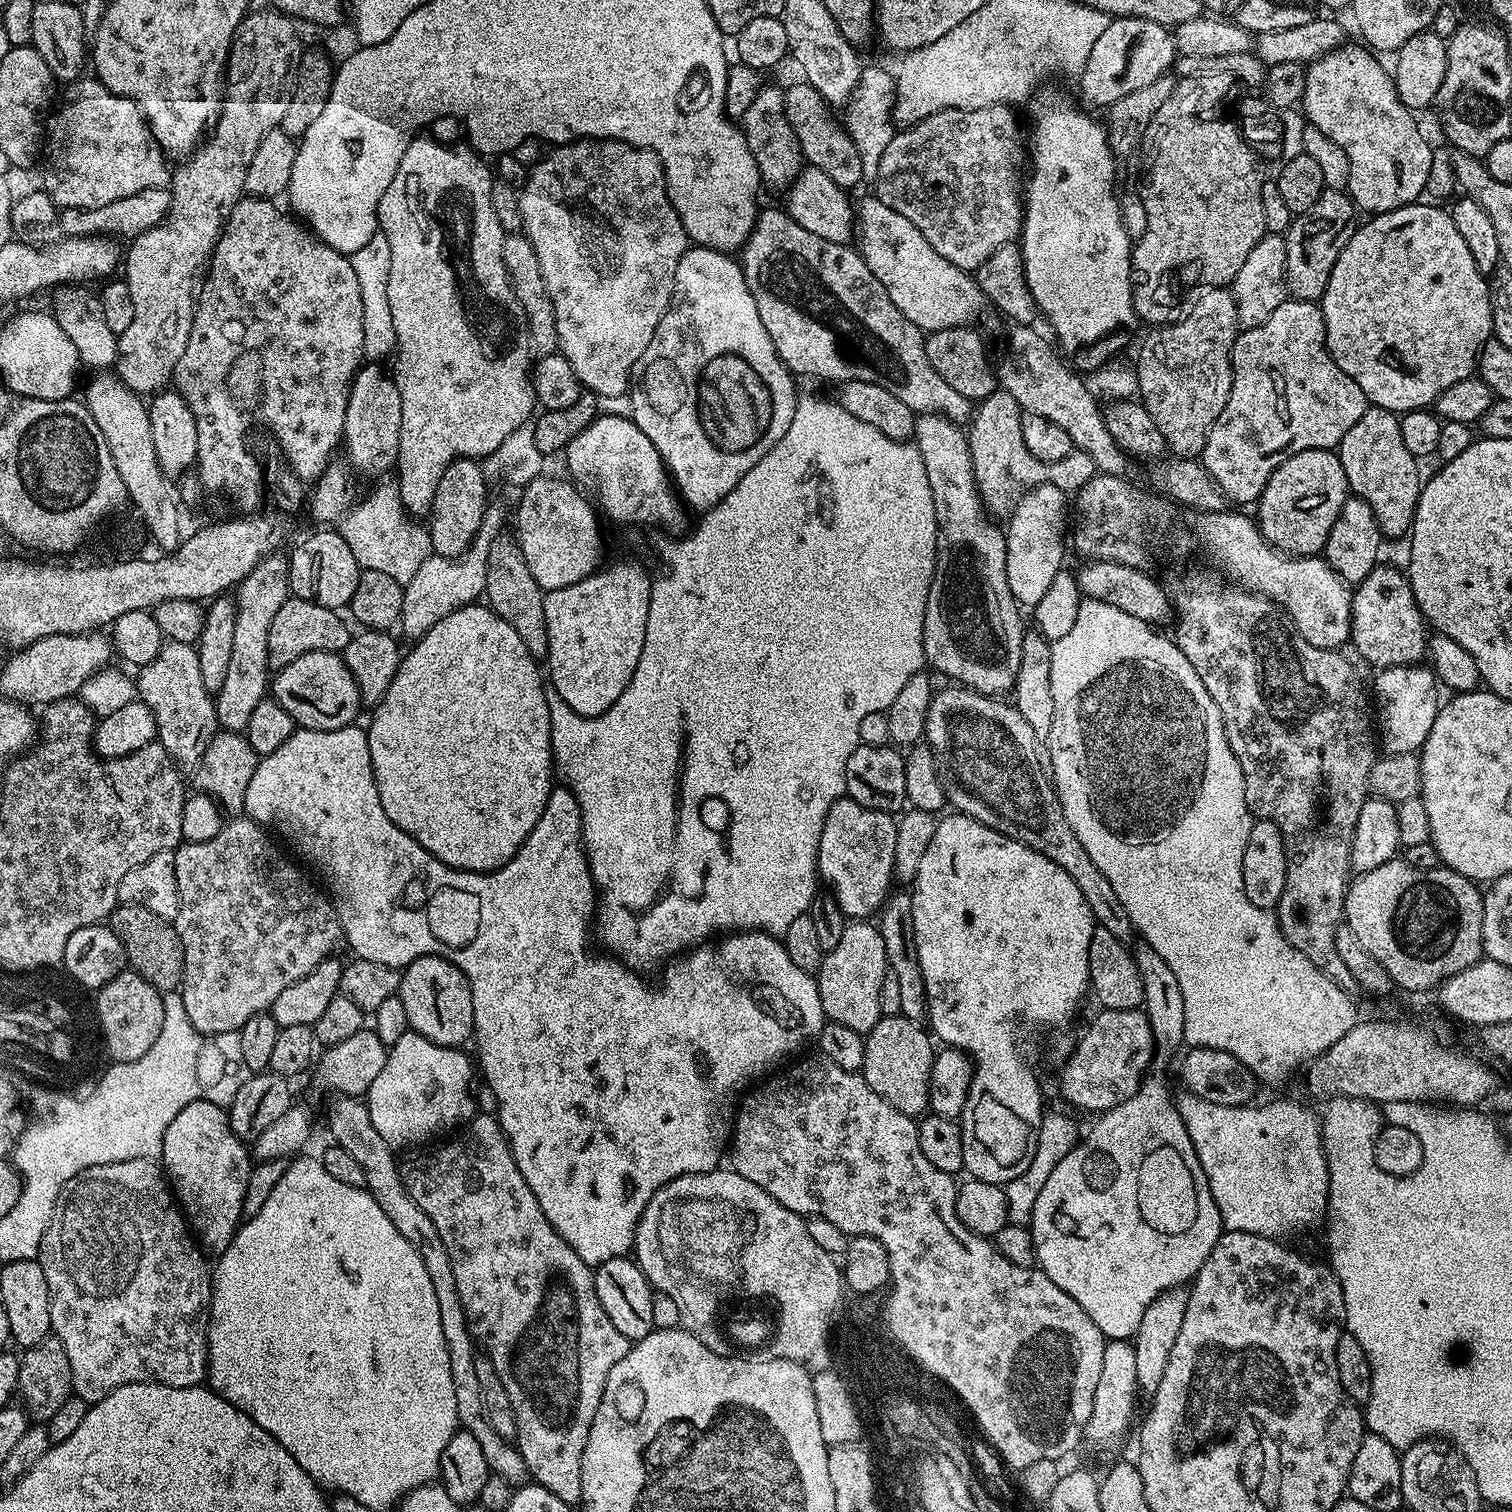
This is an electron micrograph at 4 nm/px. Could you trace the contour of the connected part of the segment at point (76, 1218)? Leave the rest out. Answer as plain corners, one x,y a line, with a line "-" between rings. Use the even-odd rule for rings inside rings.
127,1160
90,1166
68,1181
58,1198
50,1226
42,1238
38,1259
42,1274
46,1274
46,1286
50,1290
51,1335
60,1339
66,1350
66,1358
70,1358
73,1393
82,1397
88,1405
97,1404
102,1398
106,1398
106,1394
127,1384
154,1383
175,1388
195,1388
205,1383
208,1371
208,1312
212,1308
212,1273
210,1264
207,1264
209,1261
198,1247
169,1181
156,1160

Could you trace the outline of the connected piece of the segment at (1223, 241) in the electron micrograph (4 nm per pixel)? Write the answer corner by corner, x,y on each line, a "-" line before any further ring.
1210,74
1205,76
1186,76
1177,83
1176,89
1170,94
1170,98
1166,98
1166,102
1162,102
1162,106
1158,109
1158,114
1154,114
1157,122
1156,125
1156,153
1153,157
1151,183
1145,186
1145,194
1142,197
1144,209
1146,210
1146,230
1138,237
1135,244
1139,247
1136,254
1136,271
1140,280
1140,288
1137,289
1137,304
1140,312
1144,313
1150,320
1165,320
1165,307
1158,306
1154,300
1154,287
1158,284
1159,275
1166,268
1175,267
1176,264
1187,263
1188,260
1210,260
1210,272
1212,274
1220,274
1220,278
1224,278
1227,285
1231,285
1232,280
1238,274
1238,270
1242,270
1242,262
1246,262
1246,257
1250,255
1250,250
1254,250
1254,246
1258,246
1258,242
1266,235
1264,227
1264,219
1262,218
1262,186
1266,179
1265,173
1260,173
1262,161
1256,155
1246,141
1238,127
1237,121
1234,119
1227,120
1224,112
1220,107
1224,104
1224,99
1232,92
1234,81
1230,74

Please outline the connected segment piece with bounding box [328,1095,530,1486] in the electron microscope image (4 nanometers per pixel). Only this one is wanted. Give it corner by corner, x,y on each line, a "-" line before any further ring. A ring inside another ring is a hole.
337,1095
336,1100
328,1108
328,1132
335,1143
346,1154
351,1154
362,1166
364,1188
382,1206
386,1218
394,1222
398,1234
406,1238
418,1250
422,1262
426,1266
426,1274
430,1274
430,1282
434,1286
434,1298
438,1298
438,1314
442,1314
442,1338
446,1338
446,1350
450,1354
450,1378
454,1378
454,1398
458,1402
459,1427
463,1431
474,1434
482,1445
482,1455
488,1463
488,1471
493,1476
506,1478
513,1486
523,1486
529,1483
528,1467
522,1458
519,1447
513,1441
502,1438
498,1430
490,1424
482,1406
482,1385
478,1383
478,1373
474,1371
474,1362
478,1355
478,1344
468,1326
462,1300
458,1298
458,1286
454,1286
454,1270
450,1266
450,1256
446,1254
446,1246
442,1238
438,1238
438,1230
434,1222
410,1198
406,1186
400,1177
400,1164
394,1153
393,1145
378,1134
378,1126
372,1121
371,1107
363,1099
354,1096

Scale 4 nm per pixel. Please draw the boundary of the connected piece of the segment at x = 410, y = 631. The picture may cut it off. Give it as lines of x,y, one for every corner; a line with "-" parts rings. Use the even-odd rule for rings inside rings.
496,502
489,503
486,514
482,518
482,526
478,528
478,534
472,540
472,545
464,553
455,558
446,558
445,556
431,555
422,566
418,566
418,574
410,578
410,582
404,585
404,597
402,598
402,614
398,625
399,631
404,631
409,636
409,641
415,642
420,637
425,636
428,631
442,618
454,614
454,610
464,608
468,604
477,603
484,596
484,587
486,586
487,558
490,555
490,546
496,538
505,529
504,519
510,516
510,512

